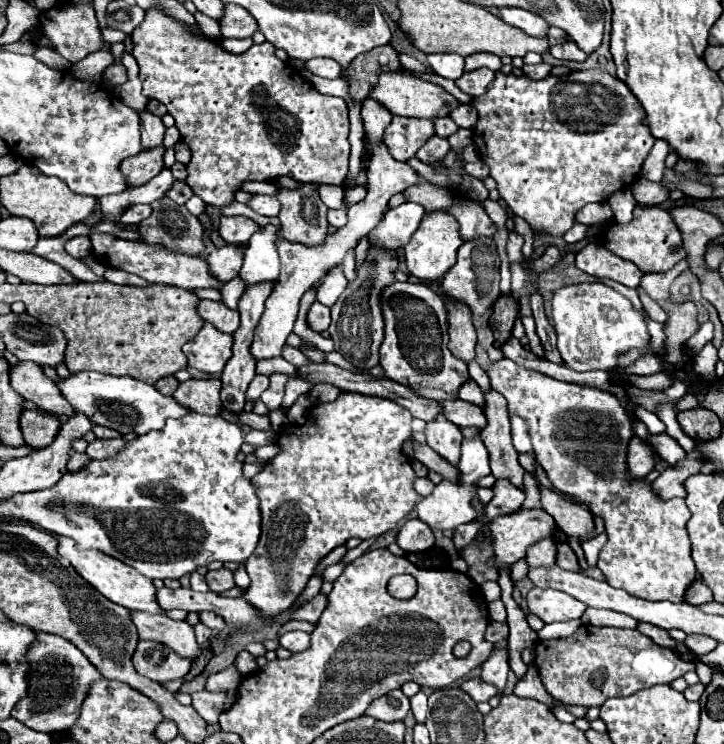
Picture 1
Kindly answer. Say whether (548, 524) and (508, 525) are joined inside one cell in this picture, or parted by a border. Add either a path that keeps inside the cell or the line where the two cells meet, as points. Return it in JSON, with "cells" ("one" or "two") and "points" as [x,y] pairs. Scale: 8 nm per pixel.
{"cells":"one","points":[[528,525]]}

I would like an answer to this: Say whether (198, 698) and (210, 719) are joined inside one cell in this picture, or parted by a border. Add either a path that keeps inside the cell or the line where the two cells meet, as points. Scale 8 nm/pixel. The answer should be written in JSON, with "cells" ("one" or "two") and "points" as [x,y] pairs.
{"cells":"one","points":[[204,709]]}

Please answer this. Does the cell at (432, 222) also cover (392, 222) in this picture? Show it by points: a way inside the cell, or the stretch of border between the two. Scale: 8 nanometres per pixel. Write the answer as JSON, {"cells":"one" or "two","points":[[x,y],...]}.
{"cells":"two","points":[[403,248],[411,240],[413,233],[417,232],[417,229],[420,225],[420,220],[422,220],[426,213]]}

